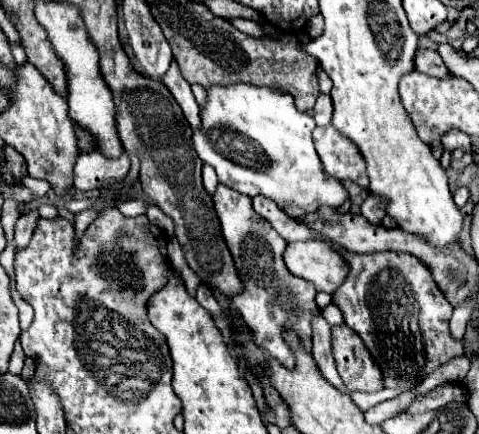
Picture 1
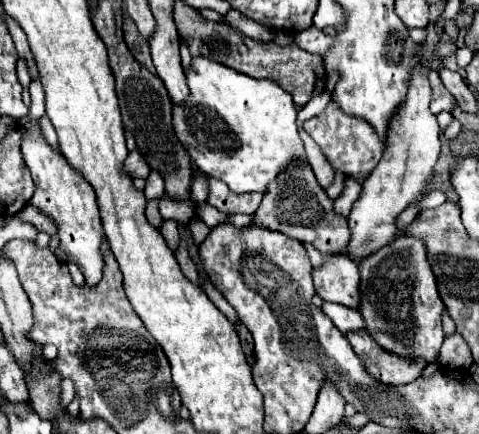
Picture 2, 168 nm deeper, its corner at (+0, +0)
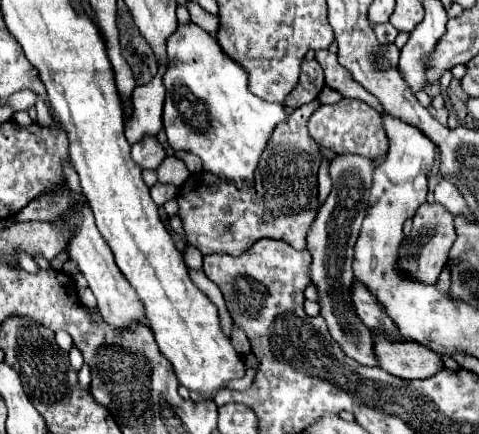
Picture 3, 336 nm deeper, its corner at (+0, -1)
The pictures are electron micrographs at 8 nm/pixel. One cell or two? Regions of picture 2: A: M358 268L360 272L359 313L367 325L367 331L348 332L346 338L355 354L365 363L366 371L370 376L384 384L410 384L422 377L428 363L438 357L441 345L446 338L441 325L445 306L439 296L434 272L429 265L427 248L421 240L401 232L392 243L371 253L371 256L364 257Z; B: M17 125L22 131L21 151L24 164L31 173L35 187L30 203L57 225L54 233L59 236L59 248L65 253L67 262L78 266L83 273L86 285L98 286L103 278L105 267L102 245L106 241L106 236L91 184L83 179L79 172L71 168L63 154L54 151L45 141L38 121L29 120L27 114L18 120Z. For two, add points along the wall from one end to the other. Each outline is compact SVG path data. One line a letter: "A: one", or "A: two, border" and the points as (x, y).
A: two, border (367, 330), (367, 333), (374, 341), (385, 350), (401, 357), (422, 360), (427, 363)
B: one

